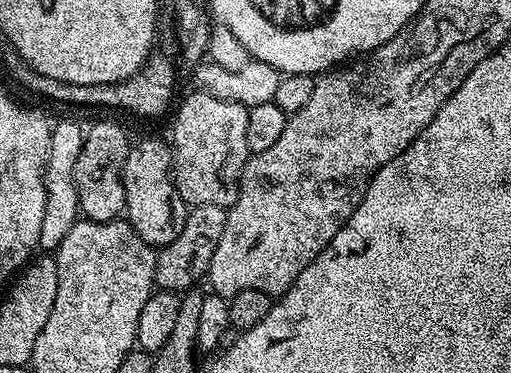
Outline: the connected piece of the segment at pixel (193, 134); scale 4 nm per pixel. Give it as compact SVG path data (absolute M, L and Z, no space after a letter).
M195 89L180 105L169 143L173 148L175 187L188 205L217 205L228 209L234 205L239 192L239 174L249 158L245 141L248 126L247 108L202 89Z

